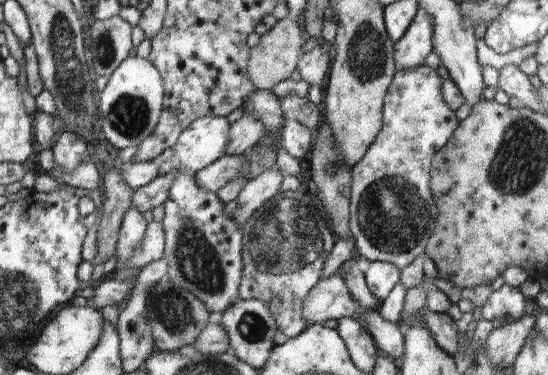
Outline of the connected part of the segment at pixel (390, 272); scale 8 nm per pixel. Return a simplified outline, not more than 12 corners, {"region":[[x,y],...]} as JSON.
{"region":[[371,261],[364,278],[369,292],[382,303],[399,282],[393,264]]}

